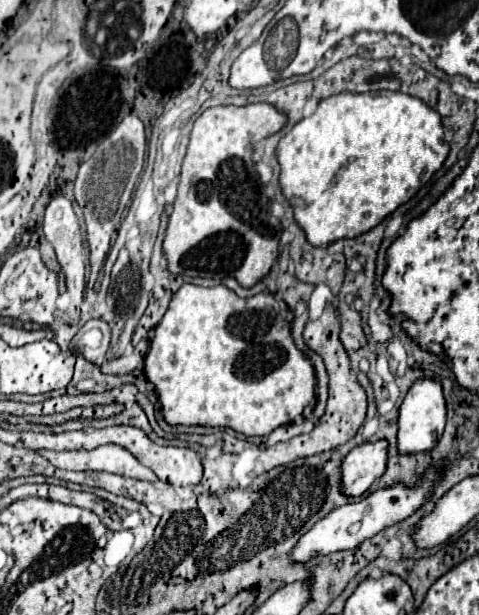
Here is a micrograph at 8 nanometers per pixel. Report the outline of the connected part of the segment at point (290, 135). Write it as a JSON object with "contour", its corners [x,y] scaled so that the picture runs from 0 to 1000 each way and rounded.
{"contour":[[[823,148],[785,158],[772,151],[706,151],[668,164],[647,190],[618,200],[585,226],[576,249],[589,275],[585,304],[614,340],[618,363],[635,372],[643,395],[685,398],[706,389],[752,385],[797,363],[923,272],[939,236],[927,229],[919,187],[868,158]]]}

